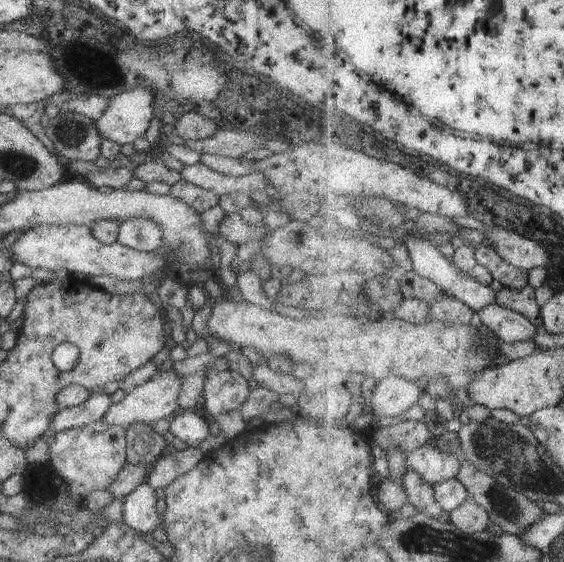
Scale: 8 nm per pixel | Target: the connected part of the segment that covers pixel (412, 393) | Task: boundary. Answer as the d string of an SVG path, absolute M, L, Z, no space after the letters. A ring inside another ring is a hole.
M385 377L375 387L371 406L361 408L361 411L367 411L374 419L397 417L415 407L425 392L419 383L409 381L406 377Z

